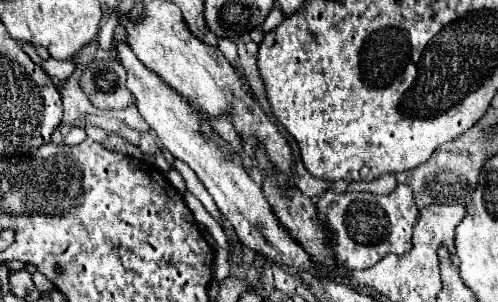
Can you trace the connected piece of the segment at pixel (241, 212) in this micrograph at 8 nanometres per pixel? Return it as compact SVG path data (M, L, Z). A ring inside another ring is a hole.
M115 39L113 47L117 49L119 63L127 69L127 89L135 95L135 103L139 107L141 117L161 139L163 147L169 149L175 159L185 161L197 173L199 181L205 185L205 189L217 203L219 211L233 225L239 243L255 253L261 253L267 261L277 263L285 273L297 279L301 279L301 273L311 273L313 277L319 277L319 273L311 267L311 257L287 233L287 229L275 219L261 187L249 177L249 173L239 163L225 159L219 147L215 147L215 143L207 143L205 139L201 139L199 117L189 109L187 101L179 99L179 95L171 91L167 83L163 83L153 71L149 71L137 59L137 55L131 51L125 39Z

